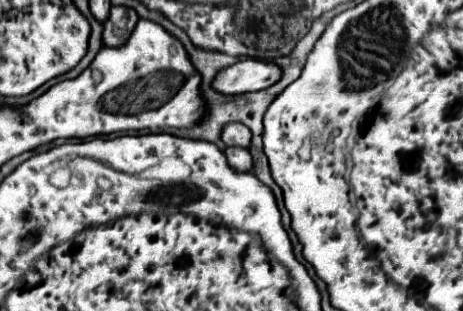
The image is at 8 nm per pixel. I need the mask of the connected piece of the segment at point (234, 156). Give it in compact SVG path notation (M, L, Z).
M226 148L226 158L230 168L234 168L236 172L250 172L252 170L252 158L248 150L242 148Z

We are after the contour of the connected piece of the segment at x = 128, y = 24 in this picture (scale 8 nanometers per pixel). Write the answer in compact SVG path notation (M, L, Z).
M112 6L108 20L104 22L102 44L104 46L120 46L126 42L130 32L138 22L138 14L134 8L126 6Z

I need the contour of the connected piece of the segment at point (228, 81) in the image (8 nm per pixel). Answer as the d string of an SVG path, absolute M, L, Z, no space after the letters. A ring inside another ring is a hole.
M246 58L220 70L212 86L222 94L244 94L264 90L276 80L280 80L280 68L274 62Z

